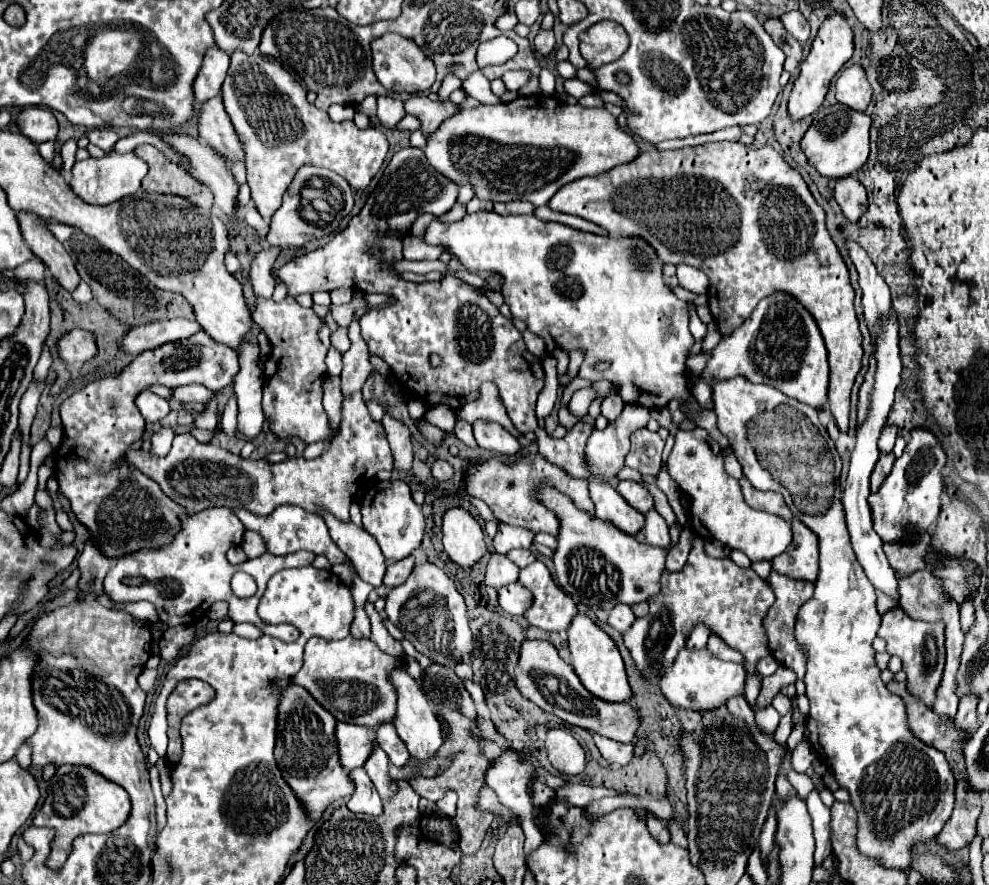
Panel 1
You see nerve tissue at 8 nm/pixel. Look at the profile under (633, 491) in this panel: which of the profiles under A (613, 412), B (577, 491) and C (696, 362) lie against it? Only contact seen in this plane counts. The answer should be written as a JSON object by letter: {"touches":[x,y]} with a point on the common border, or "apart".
{"A":"apart","B":"apart","C":"apart"}

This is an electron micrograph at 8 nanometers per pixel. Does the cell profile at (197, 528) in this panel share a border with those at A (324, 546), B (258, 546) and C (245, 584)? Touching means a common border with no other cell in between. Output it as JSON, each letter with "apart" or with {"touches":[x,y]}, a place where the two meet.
{"A":{"touches":[292,552]},"B":{"touches":[258,556]},"C":{"touches":[254,581]}}

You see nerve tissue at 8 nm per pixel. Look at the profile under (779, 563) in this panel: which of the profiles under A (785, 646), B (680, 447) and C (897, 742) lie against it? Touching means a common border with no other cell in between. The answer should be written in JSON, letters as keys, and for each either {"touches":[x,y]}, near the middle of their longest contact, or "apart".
{"A":{"touches":[792,577]},"B":{"touches":[788,544]},"C":{"touches":[817,544]}}

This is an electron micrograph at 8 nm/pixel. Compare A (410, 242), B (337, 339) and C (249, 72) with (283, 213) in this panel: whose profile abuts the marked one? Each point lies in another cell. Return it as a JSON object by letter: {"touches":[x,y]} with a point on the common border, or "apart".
{"A":"apart","B":"apart","C":{"touches":[281,201]}}

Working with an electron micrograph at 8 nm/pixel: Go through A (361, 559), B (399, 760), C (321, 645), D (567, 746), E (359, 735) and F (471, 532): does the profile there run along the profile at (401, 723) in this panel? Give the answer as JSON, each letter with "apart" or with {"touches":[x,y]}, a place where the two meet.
{"A":"apart","B":{"touches":[403,742]},"C":{"touches":[395,690]},"D":"apart","E":"apart","F":"apart"}

